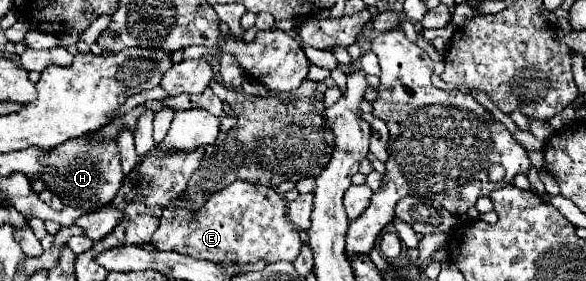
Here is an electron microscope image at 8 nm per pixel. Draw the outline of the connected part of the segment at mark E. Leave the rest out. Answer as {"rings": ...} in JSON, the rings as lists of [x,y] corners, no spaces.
{"rings":[[[232,182],[224,190],[212,194],[202,210],[194,216],[174,200],[162,214],[160,226],[152,236],[152,244],[158,250],[174,250],[198,260],[224,262],[224,264],[254,264],[264,260],[266,264],[288,260],[294,262],[300,254],[298,230],[288,222],[284,198],[268,188],[250,182]]]}

